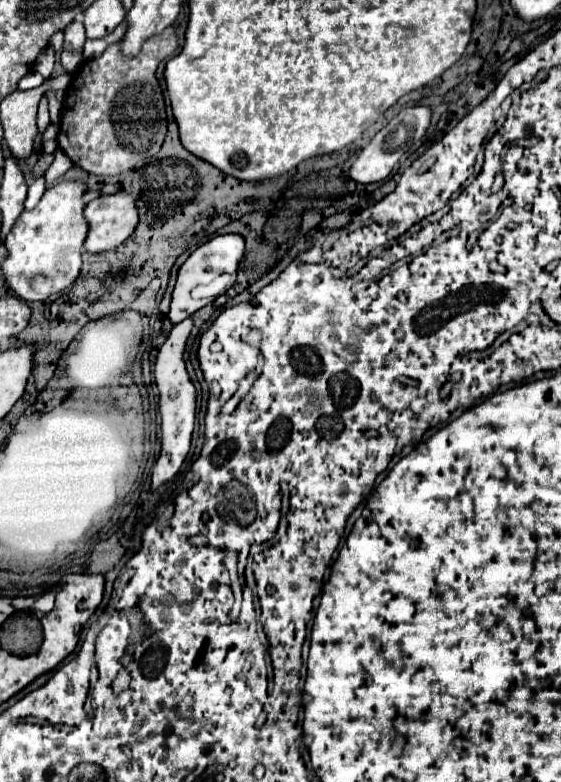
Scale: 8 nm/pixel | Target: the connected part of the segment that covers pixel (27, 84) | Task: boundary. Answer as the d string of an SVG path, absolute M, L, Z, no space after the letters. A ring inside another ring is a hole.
M30 71L30 73L26 73L22 79L20 79L20 83L18 83L18 89L32 89L32 87L38 87L38 85L42 85L44 83L44 77L42 75L38 75L36 71Z

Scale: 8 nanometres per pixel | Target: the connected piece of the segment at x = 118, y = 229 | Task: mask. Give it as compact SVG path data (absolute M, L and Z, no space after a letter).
M114 193L100 195L84 209L88 221L88 237L84 249L90 253L102 253L122 245L138 223L136 201L130 195Z

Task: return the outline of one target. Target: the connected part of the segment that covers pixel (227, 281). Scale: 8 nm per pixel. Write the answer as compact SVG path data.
M228 233L228 235L216 235L210 241L206 241L204 245L200 245L180 267L178 271L178 279L174 285L174 293L172 293L172 305L170 305L170 321L176 325L182 319L190 317L194 311L198 311L200 307L212 303L218 295L226 293L234 281L236 281L236 273L240 267L240 259L244 255L244 237L238 233Z

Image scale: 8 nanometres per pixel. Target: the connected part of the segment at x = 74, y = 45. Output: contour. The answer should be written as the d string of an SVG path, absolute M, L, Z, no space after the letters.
M72 21L72 23L66 27L66 31L64 31L64 49L82 51L84 41L86 41L86 35L84 35L82 23L80 23L80 21Z

